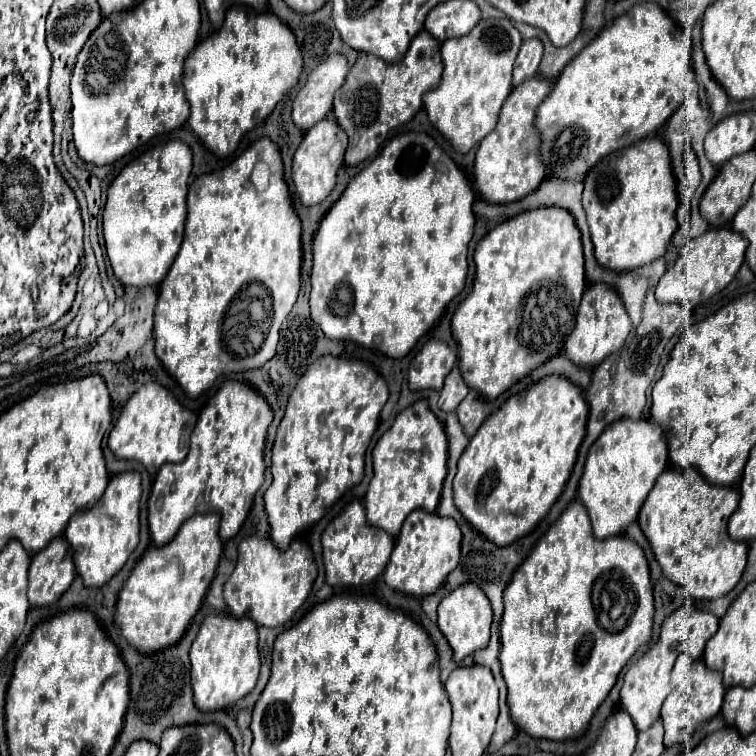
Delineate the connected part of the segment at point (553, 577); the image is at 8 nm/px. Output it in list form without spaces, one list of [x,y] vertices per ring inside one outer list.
[[[574,500],[562,514],[560,518],[550,526],[550,530],[542,536],[542,540],[534,546],[530,556],[516,568],[508,588],[504,590],[504,616],[500,624],[500,664],[502,664],[502,676],[508,686],[508,706],[510,706],[510,718],[512,722],[524,730],[532,738],[546,738],[546,740],[570,740],[570,738],[580,738],[590,726],[590,720],[598,706],[606,700],[608,692],[618,680],[620,670],[626,666],[626,662],[634,656],[634,652],[650,642],[652,638],[652,624],[654,624],[654,592],[652,592],[652,582],[650,582],[650,568],[644,558],[642,548],[628,540],[626,536],[612,536],[598,540],[592,536],[590,528],[590,518],[580,500]]]

